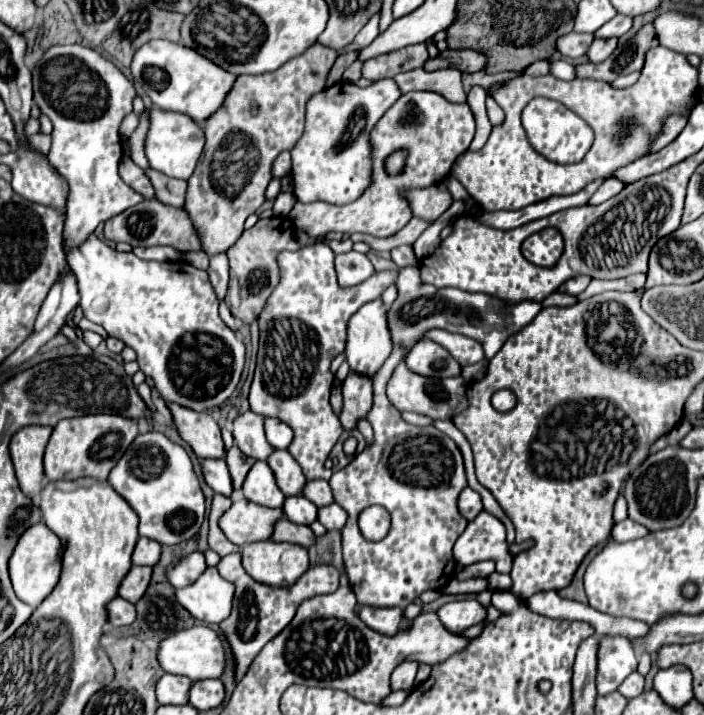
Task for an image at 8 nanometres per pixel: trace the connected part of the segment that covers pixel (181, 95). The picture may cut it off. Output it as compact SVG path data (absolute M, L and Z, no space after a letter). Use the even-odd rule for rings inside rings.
M170 40L146 42L134 54L130 70L132 70L132 78L134 78L136 86L152 100L152 104L156 108L170 110L170 112L182 112L182 114L190 116L196 124L202 124L208 116L212 116L222 106L226 92L230 92L230 88L236 80L234 74L218 68L214 62L210 62L204 56L200 56L198 52L194 52L194 48L188 48L184 44L170 42ZM148 66L160 68L168 76L164 76L162 80L150 80L148 76L144 76L144 70Z

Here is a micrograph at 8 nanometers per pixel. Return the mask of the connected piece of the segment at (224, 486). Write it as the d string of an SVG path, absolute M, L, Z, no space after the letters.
M206 460L204 464L204 480L206 484L222 496L232 496L232 476L224 460Z

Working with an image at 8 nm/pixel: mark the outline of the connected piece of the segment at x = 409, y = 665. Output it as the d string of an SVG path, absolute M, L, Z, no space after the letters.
M406 660L402 662L394 672L392 672L392 690L404 690L404 688L412 688L414 686L414 678L418 672L418 662Z

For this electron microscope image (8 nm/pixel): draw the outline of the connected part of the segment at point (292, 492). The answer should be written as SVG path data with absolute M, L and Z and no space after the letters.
M276 450L274 456L270 456L268 464L274 470L278 488L282 488L286 496L302 496L302 490L306 486L306 476L302 476L298 462L290 456L288 450Z

